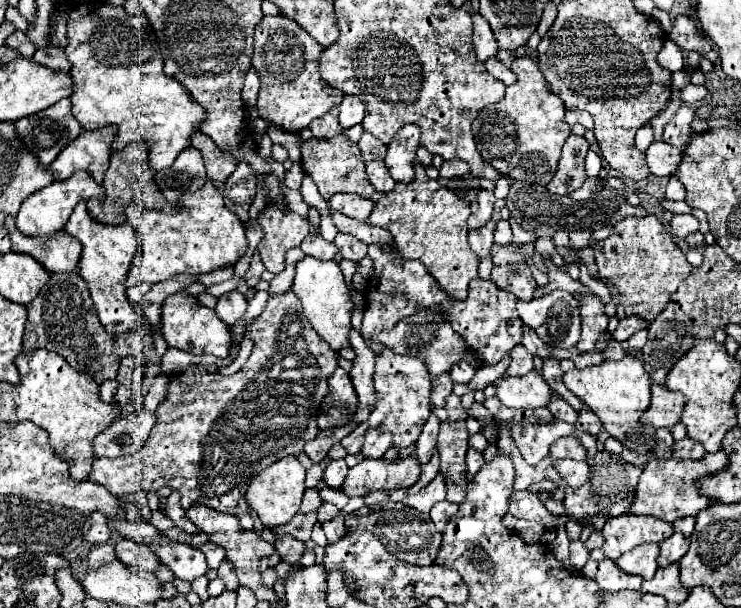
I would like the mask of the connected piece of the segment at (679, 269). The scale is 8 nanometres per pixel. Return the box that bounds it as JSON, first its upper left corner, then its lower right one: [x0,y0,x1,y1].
[595,214,693,322]

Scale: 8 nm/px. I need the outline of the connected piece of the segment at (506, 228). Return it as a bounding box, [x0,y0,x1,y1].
[495,220,511,246]

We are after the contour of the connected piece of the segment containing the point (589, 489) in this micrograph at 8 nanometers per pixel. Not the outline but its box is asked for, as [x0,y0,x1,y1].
[565,450,641,518]

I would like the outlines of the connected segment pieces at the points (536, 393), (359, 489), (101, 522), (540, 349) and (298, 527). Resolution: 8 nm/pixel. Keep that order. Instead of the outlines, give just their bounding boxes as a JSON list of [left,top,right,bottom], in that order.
[[493,370,551,408],[341,456,421,496],[85,510,111,544],[523,324,551,358],[271,512,317,542]]

